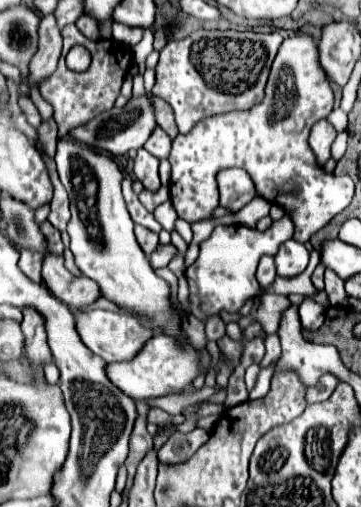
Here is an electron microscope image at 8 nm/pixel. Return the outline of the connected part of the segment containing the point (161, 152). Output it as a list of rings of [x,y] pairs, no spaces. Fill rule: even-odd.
[[[157,126],[143,148],[151,150],[151,154],[155,154],[157,158],[167,158],[167,154],[171,152],[171,138]]]

